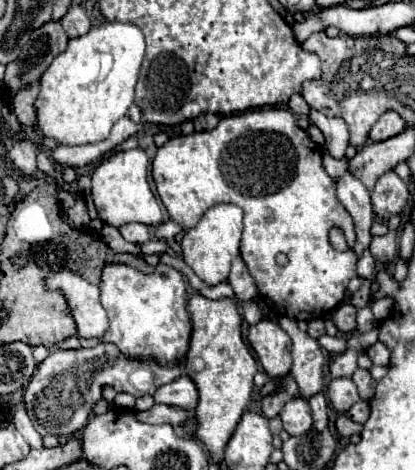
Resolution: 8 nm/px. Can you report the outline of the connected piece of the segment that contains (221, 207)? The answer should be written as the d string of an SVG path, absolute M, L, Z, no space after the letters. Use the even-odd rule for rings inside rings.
M217 204L209 208L199 224L193 230L187 230L181 246L183 246L183 260L185 264L207 284L215 286L225 282L229 276L229 268L235 256L239 256L239 242L243 232L243 210L235 204Z

